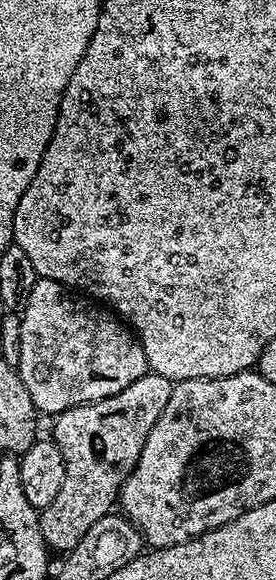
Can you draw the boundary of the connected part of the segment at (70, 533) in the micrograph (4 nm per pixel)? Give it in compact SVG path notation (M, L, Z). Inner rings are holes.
M148 372L116 396L73 406L53 419L52 441L64 456L66 475L56 500L41 515L42 535L51 551L76 548L84 540L84 532L115 509L123 484L136 468L140 452L144 452L144 440L152 432L152 424L160 420L160 412L164 412L173 391L172 383L164 376Z

